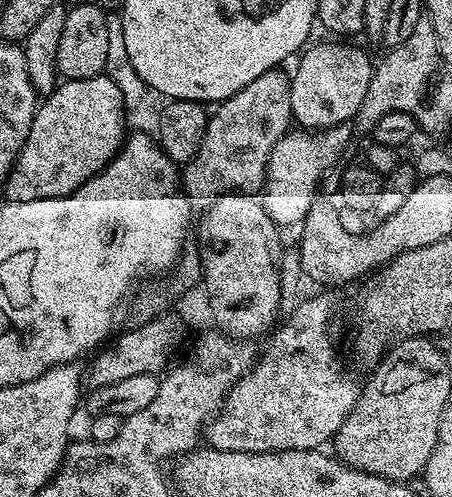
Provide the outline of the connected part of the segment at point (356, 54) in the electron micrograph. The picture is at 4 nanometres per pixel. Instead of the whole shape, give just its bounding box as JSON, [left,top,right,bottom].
[291,41,375,130]

